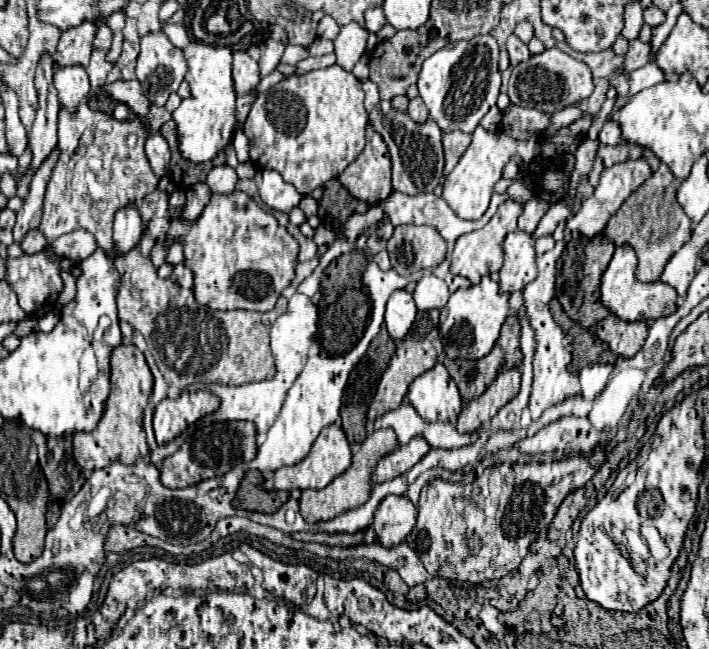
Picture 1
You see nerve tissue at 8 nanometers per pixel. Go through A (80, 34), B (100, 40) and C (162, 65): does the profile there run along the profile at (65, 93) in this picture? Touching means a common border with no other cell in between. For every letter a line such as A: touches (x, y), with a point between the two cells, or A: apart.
A: touches (69, 65)
B: apart
C: apart

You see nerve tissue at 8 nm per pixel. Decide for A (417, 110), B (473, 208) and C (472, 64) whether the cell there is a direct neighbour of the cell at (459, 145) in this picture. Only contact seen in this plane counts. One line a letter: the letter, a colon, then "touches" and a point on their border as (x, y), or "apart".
A: apart
B: touches (460, 156)
C: touches (457, 130)

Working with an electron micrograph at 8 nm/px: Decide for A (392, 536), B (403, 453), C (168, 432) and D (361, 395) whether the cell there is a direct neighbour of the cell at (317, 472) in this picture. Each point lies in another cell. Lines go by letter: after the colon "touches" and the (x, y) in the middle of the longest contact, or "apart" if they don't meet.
A: apart
B: apart
C: apart
D: touches (346, 436)

